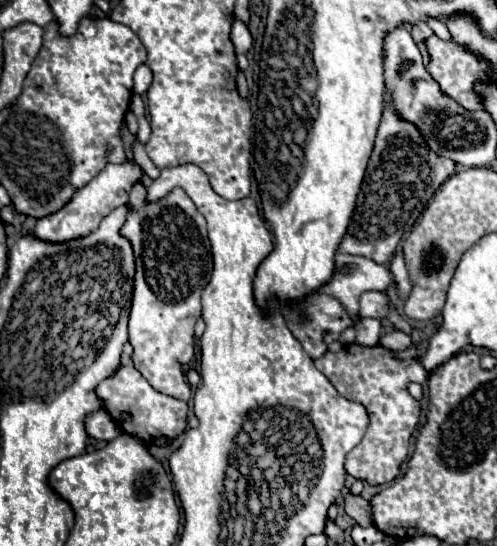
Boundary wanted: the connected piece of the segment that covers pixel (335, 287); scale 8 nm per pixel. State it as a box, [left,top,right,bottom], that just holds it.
[320,252,394,320]

